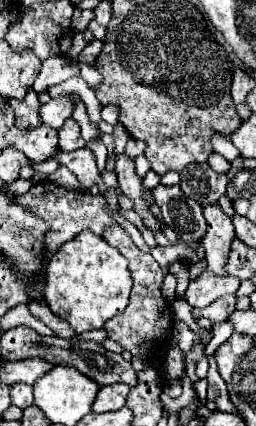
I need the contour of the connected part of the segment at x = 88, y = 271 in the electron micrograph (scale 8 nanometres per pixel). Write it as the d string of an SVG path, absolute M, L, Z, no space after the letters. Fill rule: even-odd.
M90 230L80 232L74 240L64 242L52 252L46 266L46 288L44 300L50 310L72 326L76 334L102 328L106 320L116 316L128 306L128 296L132 288L132 278L128 270L128 260L108 242Z

